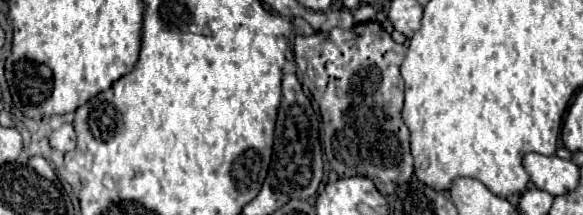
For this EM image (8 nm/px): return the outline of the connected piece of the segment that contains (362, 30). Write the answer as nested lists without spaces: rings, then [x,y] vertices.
[[[378,21],[356,23],[350,29],[336,27],[310,37],[298,35],[294,41],[296,65],[302,79],[308,79],[312,99],[320,107],[324,151],[330,167],[340,177],[370,177],[382,195],[396,193],[414,171],[410,133],[402,121],[404,81],[398,69],[404,55],[406,45],[396,43]]]

